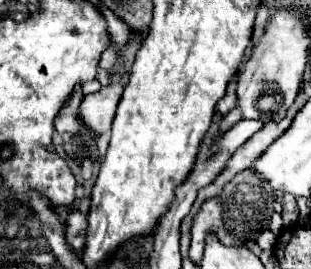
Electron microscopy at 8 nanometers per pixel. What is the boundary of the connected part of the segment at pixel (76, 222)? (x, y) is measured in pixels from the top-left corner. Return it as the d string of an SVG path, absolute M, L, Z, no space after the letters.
M79 208L71 210L67 216L67 238L75 250L83 248L85 232L87 232L87 210L79 210Z

